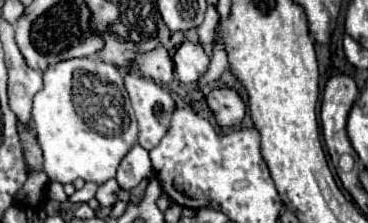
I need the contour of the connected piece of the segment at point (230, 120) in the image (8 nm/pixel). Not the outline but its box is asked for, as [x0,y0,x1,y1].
[208,89,246,127]

